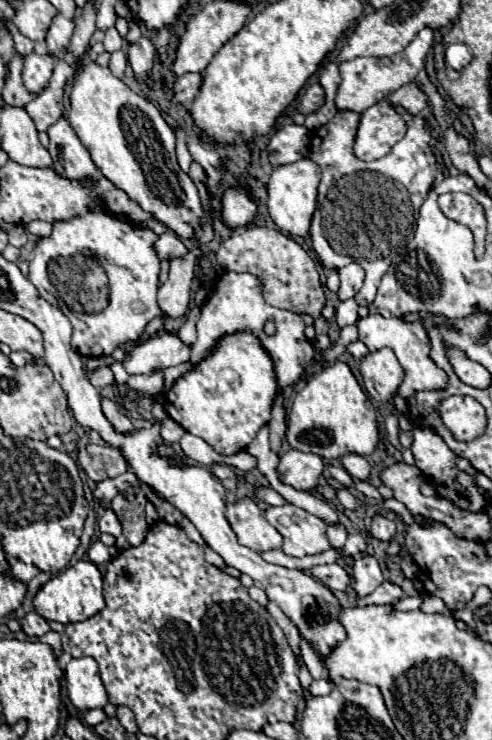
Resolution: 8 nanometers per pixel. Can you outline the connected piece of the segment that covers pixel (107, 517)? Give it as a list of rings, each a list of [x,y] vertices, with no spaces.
[[[106,509],[104,515],[98,519],[98,527],[102,533],[110,533],[114,537],[120,537],[122,535],[122,527],[120,527],[120,521],[116,519],[114,511],[112,509]]]

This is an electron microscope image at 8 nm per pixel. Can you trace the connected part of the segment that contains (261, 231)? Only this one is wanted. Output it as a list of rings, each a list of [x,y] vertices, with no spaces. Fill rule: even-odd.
[[[250,227],[238,231],[221,243],[216,252],[216,260],[230,271],[248,271],[260,277],[264,287],[264,301],[268,305],[288,309],[292,313],[308,313],[312,317],[320,317],[320,311],[326,303],[320,275],[312,257],[292,237],[286,237],[284,233],[268,227]]]

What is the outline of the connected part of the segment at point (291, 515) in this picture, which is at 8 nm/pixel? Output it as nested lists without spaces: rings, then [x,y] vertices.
[[[286,503],[282,507],[268,507],[264,511],[264,517],[282,533],[282,551],[286,555],[306,557],[330,549],[326,537],[326,523],[296,505]]]

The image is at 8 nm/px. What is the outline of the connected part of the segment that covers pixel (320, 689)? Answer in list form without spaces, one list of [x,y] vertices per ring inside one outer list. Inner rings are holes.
[[[322,677],[322,679],[318,679],[318,681],[312,681],[312,685],[310,685],[310,693],[312,695],[328,695],[330,691],[332,691],[332,681],[328,679],[328,677]]]

